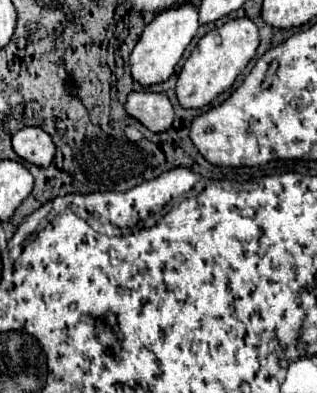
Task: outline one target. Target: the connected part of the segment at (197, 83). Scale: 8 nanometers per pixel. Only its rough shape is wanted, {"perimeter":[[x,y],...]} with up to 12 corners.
{"perimeter":[[246,17],[206,33],[176,83],[178,103],[200,109],[232,87],[256,55]]}

